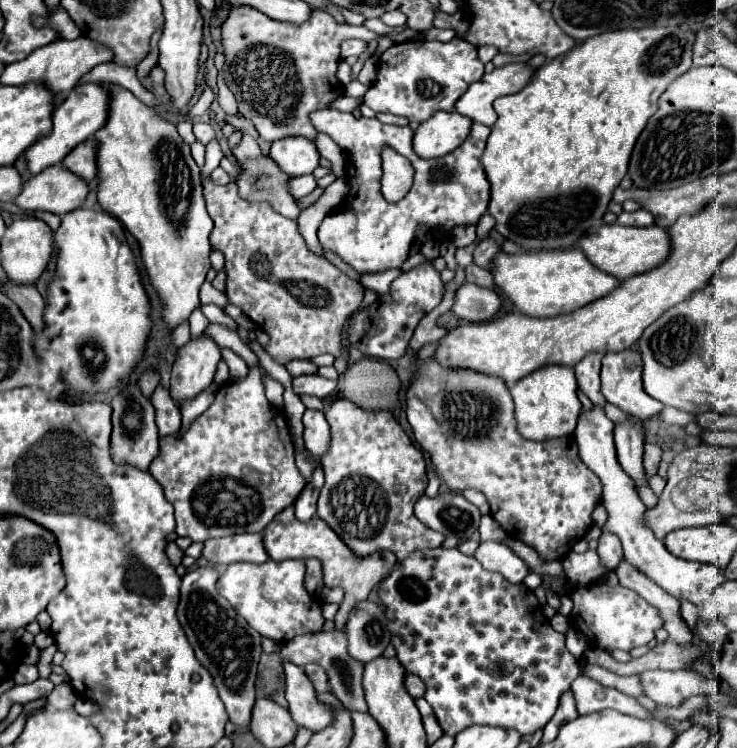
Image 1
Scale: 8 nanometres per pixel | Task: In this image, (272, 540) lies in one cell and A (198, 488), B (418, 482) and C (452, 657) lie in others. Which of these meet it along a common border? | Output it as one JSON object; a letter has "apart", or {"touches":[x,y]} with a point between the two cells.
{"A":{"touches":[276,515]},"B":{"touches":[350,547]},"C":{"touches":[387,574]}}

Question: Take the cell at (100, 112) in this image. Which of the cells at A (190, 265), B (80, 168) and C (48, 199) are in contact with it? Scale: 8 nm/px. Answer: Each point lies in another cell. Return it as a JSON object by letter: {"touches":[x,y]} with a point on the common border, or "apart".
{"A":{"touches":[107,109]},"B":{"touches":[74,147]},"C":{"touches":[46,168]}}

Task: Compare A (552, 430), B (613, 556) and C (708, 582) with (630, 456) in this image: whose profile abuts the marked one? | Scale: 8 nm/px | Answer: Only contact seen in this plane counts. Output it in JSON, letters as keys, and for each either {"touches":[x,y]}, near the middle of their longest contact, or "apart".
{"A":"apart","B":"apart","C":{"touches":[618,461]}}

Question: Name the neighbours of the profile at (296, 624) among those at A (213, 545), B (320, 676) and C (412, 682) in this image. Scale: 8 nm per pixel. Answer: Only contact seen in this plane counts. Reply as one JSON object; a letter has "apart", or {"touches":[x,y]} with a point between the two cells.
{"A":{"touches":[246,561]},"B":"apart","C":"apart"}

